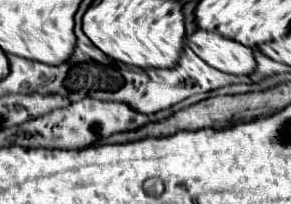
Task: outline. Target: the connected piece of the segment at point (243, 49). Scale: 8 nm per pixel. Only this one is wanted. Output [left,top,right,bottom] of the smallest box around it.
[188,29,256,75]

